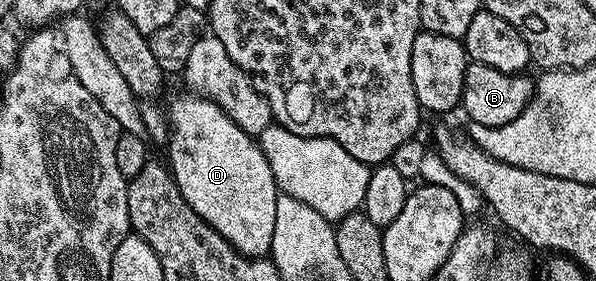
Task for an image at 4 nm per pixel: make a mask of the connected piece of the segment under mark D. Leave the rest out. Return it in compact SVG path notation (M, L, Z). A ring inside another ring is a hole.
M199 96L196 101L176 101L166 111L166 125L176 134L168 141L168 158L166 164L176 180L176 186L182 191L186 203L198 211L198 215L226 243L230 243L243 257L268 257L271 251L272 211L274 200L274 182L270 163L265 161L264 152L260 150L259 140L251 137L222 107Z

